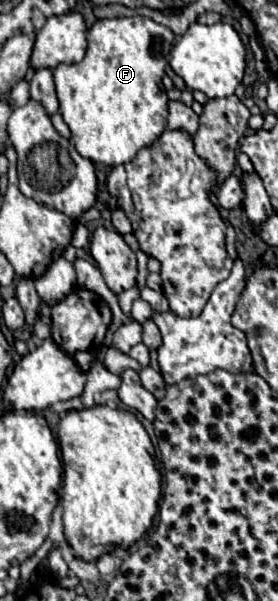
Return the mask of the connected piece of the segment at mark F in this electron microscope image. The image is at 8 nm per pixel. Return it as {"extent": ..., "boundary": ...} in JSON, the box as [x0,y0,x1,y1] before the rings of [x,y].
{"extent":[53,16,175,166],"boundary":[[[133,16],[133,18],[101,18],[87,32],[87,52],[85,52],[85,58],[79,64],[73,64],[73,66],[57,66],[53,70],[53,80],[55,80],[55,86],[57,86],[57,98],[59,98],[59,106],[61,106],[61,116],[63,116],[65,124],[71,130],[71,138],[75,142],[77,152],[83,158],[87,158],[91,162],[99,162],[99,164],[109,164],[109,166],[125,164],[125,162],[133,160],[133,156],[143,146],[149,146],[165,130],[167,114],[169,114],[169,108],[167,108],[169,98],[167,98],[165,86],[161,84],[161,78],[165,74],[165,64],[167,62],[165,62],[165,56],[163,56],[163,52],[159,48],[171,48],[173,46],[173,40],[175,40],[175,34],[173,34],[173,30],[169,26],[155,24],[151,18],[145,18],[145,16]]]}

